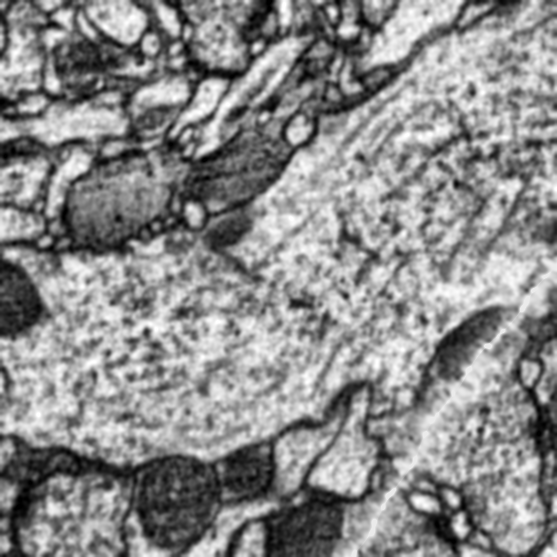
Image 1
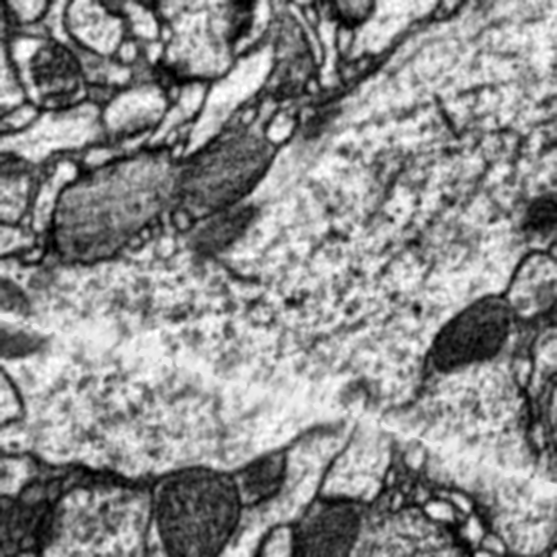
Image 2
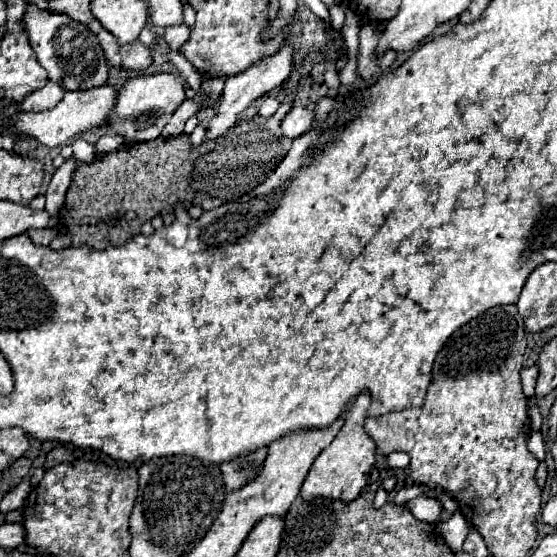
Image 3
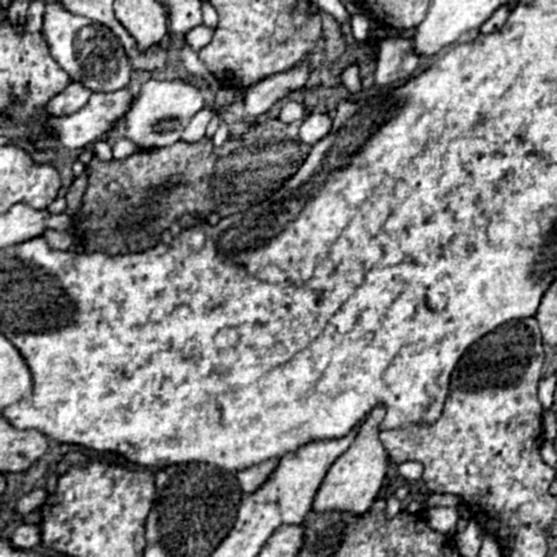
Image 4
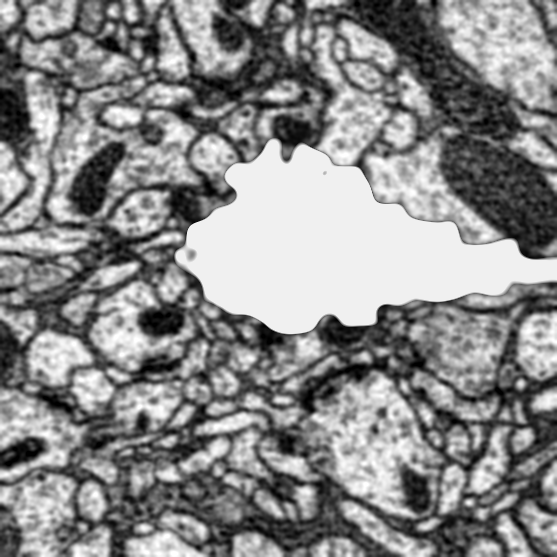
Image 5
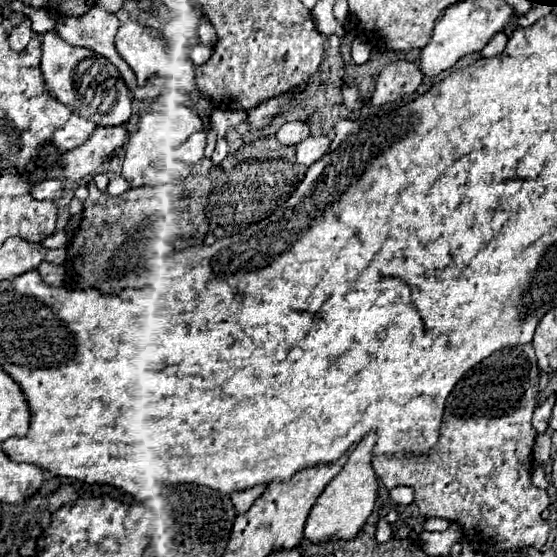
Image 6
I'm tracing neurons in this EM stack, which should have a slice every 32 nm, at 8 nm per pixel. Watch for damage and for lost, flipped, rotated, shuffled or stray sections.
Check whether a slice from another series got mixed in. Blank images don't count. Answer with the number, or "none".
5

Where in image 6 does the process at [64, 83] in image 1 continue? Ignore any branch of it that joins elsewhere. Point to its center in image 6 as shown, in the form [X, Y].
[90, 85]

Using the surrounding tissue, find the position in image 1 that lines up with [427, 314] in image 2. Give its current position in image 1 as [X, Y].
[431, 323]

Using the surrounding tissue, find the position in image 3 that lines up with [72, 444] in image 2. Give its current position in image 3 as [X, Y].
[61, 421]

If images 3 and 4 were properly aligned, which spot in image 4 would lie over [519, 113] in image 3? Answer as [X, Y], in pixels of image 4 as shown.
[540, 124]

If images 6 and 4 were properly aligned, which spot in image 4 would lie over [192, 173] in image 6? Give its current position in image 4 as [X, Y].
[194, 152]

